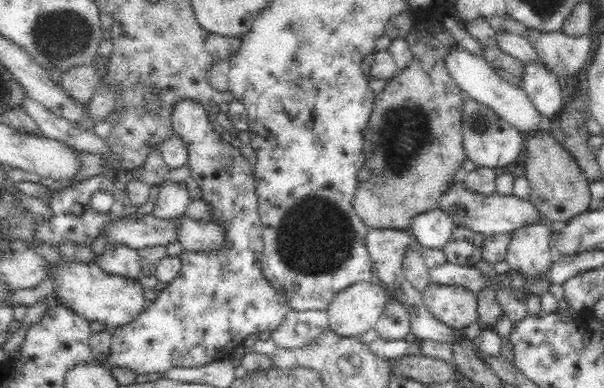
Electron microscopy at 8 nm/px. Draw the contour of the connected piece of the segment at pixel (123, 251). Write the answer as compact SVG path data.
M109 245L104 247L103 253L94 260L99 267L111 275L138 279L141 276L142 265L137 249L126 245Z

